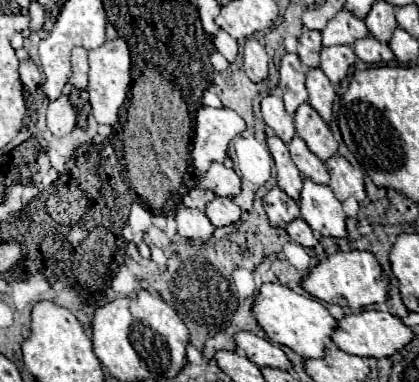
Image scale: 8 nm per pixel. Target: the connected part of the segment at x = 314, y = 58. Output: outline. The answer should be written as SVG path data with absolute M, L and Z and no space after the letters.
M306 31L298 41L298 57L306 67L318 67L320 65L320 49L322 49L322 41L320 41L320 31Z

